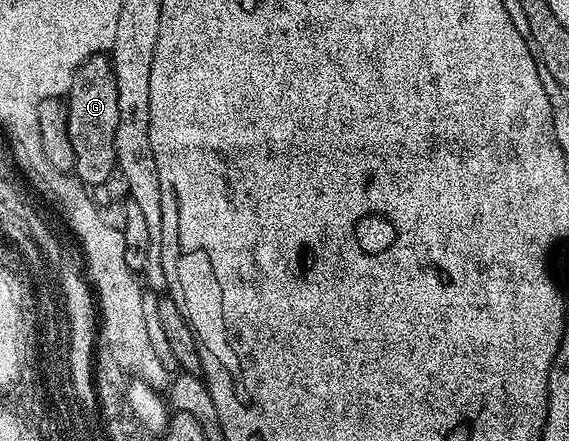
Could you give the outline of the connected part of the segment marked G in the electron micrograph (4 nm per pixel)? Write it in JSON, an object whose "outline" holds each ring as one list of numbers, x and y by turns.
{"outline":[[107,55,86,58,72,76,72,85,66,97,68,129,74,146,76,177,84,185,104,184,117,171,114,150,114,130,118,130,118,82,114,78,114,66]]}

